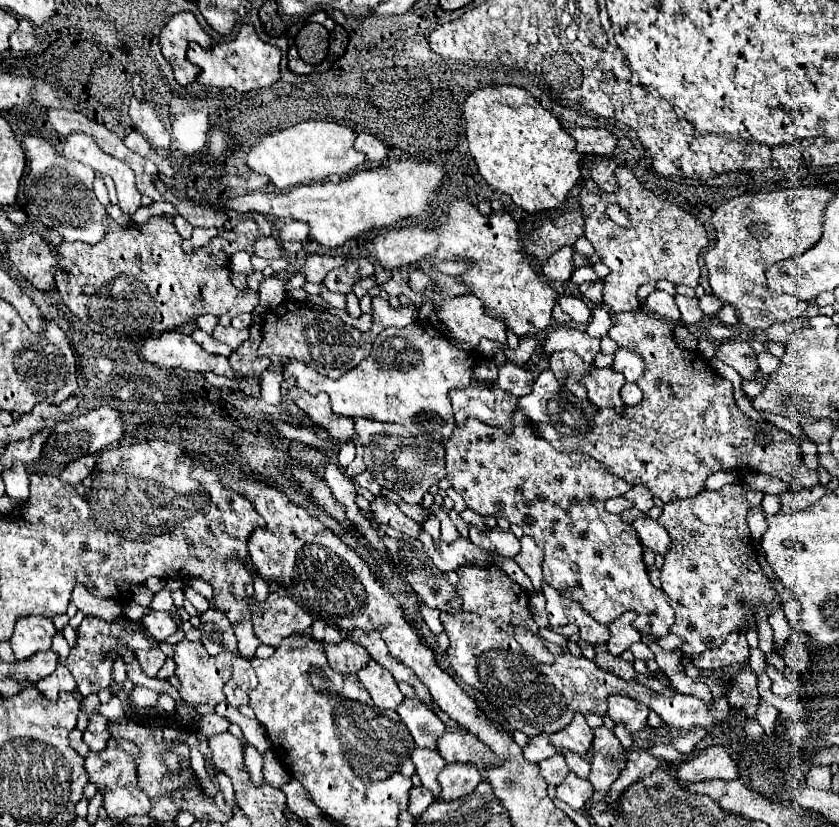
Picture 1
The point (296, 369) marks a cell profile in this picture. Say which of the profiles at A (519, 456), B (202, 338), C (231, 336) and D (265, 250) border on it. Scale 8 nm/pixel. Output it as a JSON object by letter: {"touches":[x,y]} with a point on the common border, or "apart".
{"A":{"touches":[450,434]},"B":"apart","C":"apart","D":"apart"}

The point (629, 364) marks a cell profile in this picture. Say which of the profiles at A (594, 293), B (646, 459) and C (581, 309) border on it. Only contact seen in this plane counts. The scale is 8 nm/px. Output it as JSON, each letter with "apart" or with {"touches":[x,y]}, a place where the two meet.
{"A":"apart","B":{"touches":[635,355]},"C":"apart"}

